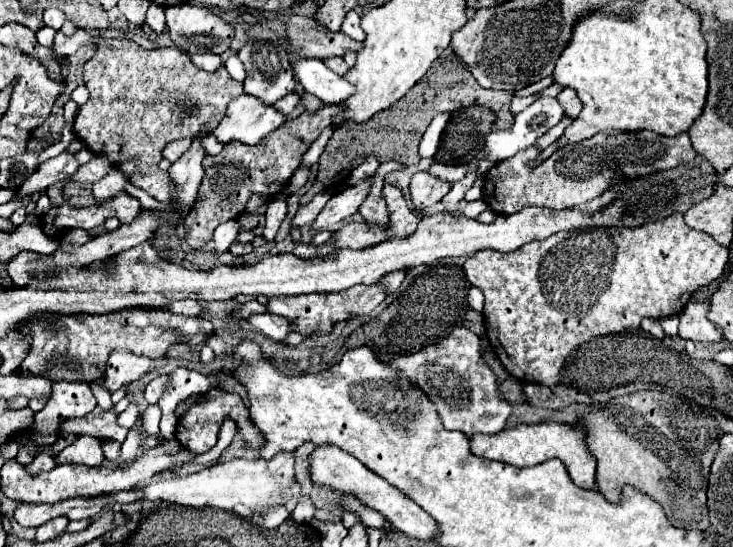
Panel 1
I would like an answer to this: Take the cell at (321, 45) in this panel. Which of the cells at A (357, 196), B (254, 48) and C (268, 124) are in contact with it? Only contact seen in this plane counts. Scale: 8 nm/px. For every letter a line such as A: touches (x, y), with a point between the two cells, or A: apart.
A: apart
B: touches (286, 47)
C: apart

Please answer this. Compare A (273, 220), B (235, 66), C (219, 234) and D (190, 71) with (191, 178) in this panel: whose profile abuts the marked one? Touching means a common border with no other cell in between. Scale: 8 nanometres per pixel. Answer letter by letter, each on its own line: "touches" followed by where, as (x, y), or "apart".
A: apart
B: apart
C: apart
D: touches (173, 186)

